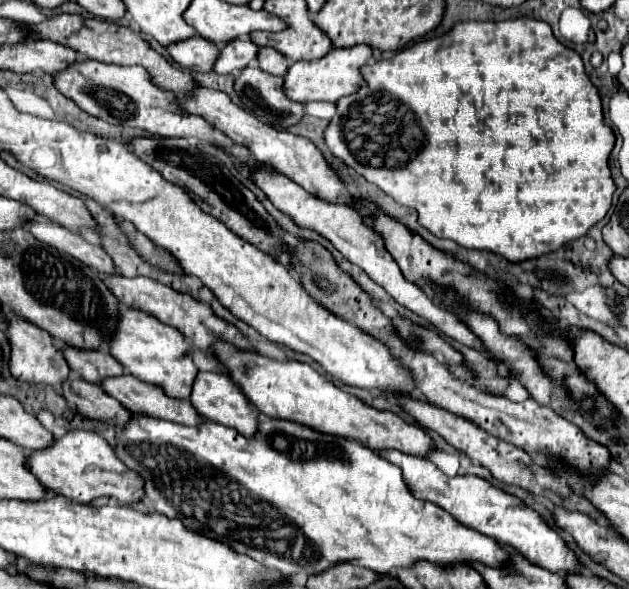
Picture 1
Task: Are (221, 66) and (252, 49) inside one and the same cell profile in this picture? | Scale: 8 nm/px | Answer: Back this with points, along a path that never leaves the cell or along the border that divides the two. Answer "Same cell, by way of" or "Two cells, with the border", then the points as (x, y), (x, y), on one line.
Same cell, by way of (241, 63)

